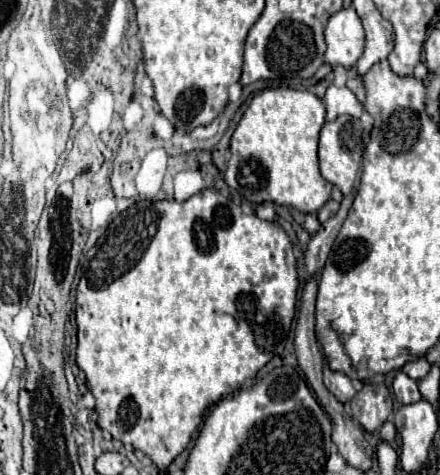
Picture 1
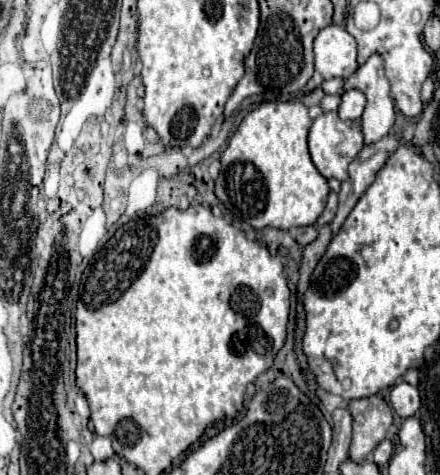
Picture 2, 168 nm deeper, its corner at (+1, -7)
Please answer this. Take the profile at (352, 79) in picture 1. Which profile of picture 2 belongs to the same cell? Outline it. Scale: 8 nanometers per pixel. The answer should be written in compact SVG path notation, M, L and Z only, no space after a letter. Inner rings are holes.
M346 90L342 94L340 106L338 106L338 116L342 120L360 120L362 112L366 106L366 96L358 90Z

